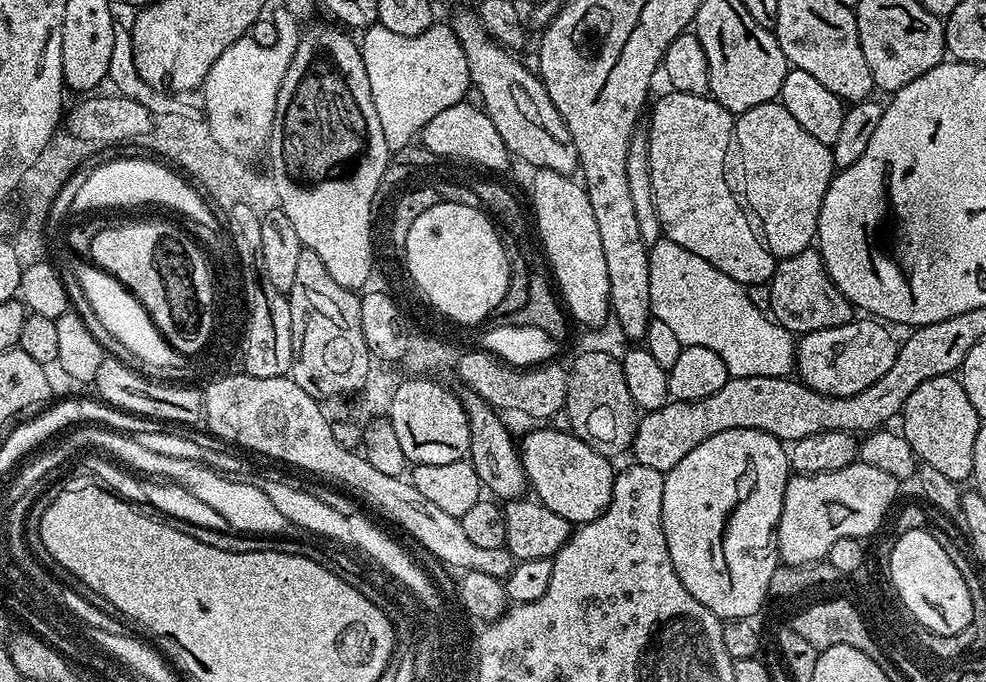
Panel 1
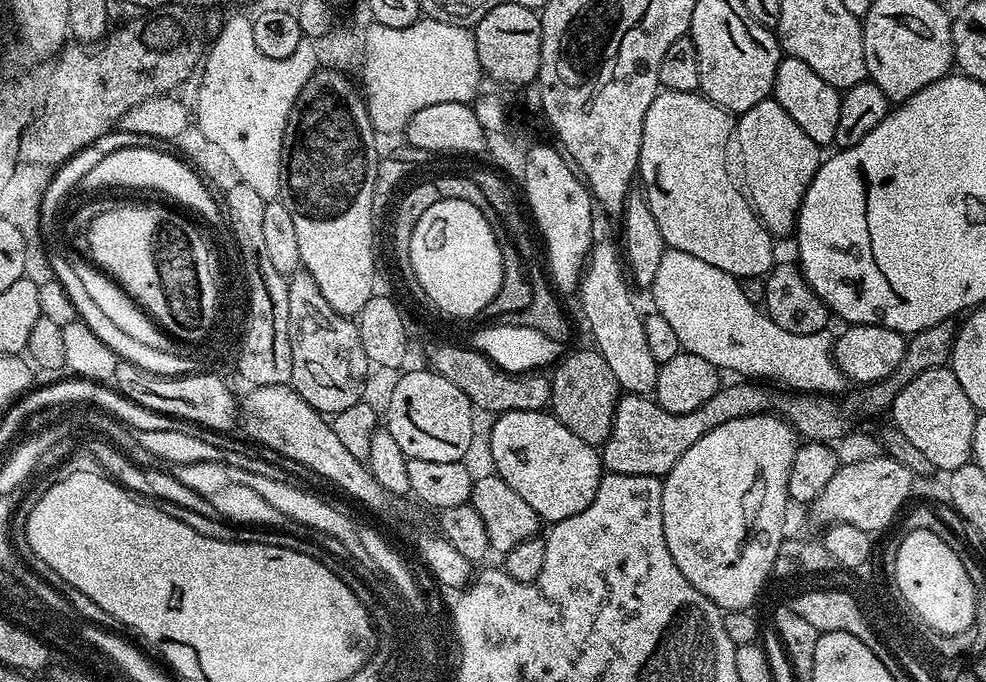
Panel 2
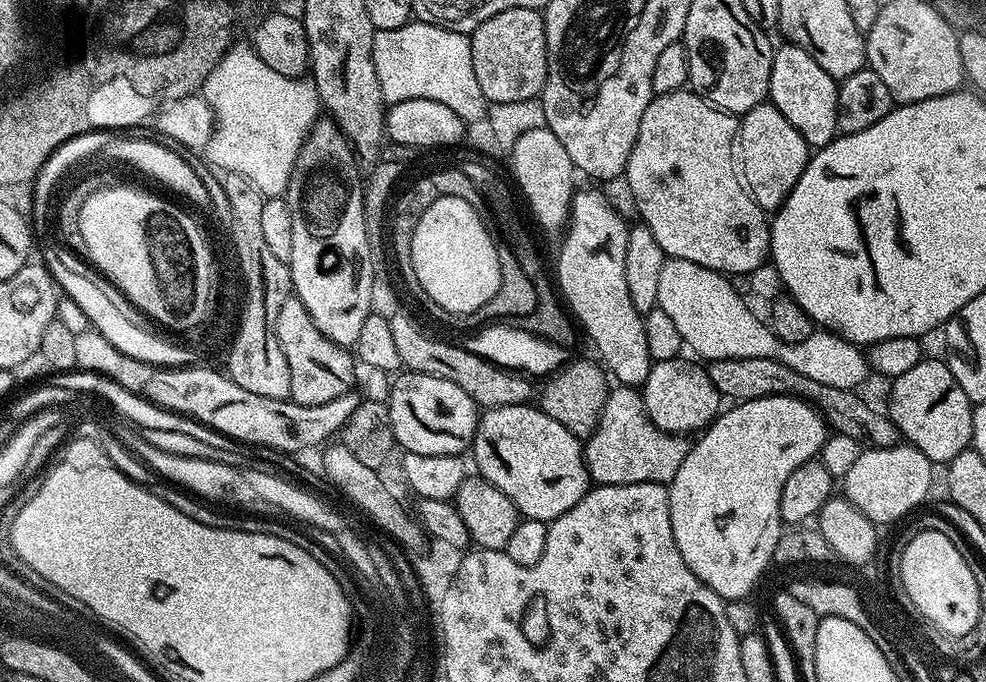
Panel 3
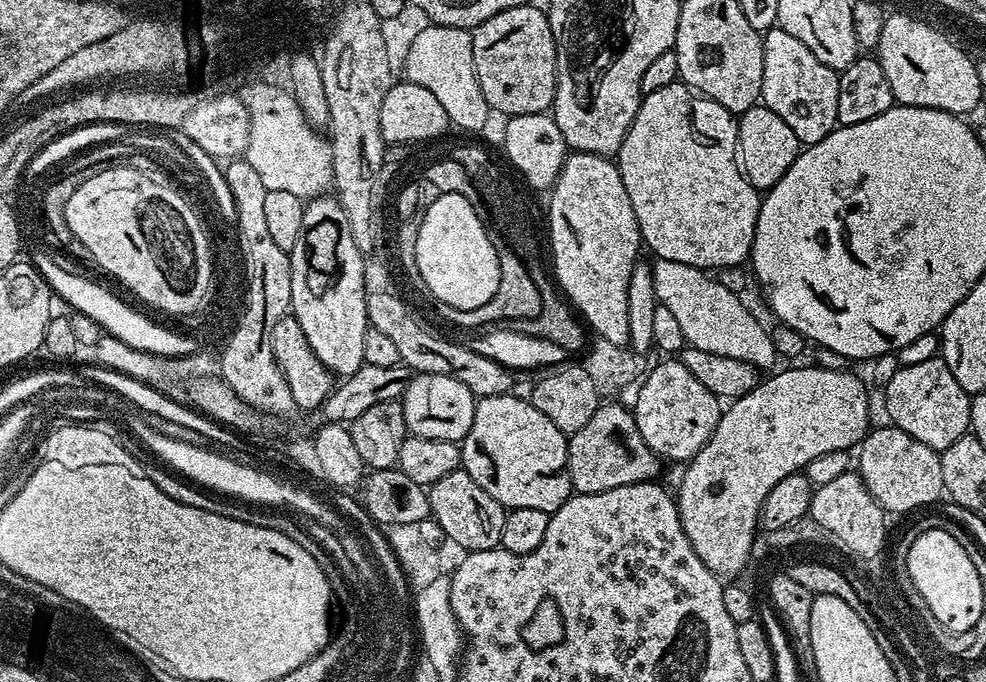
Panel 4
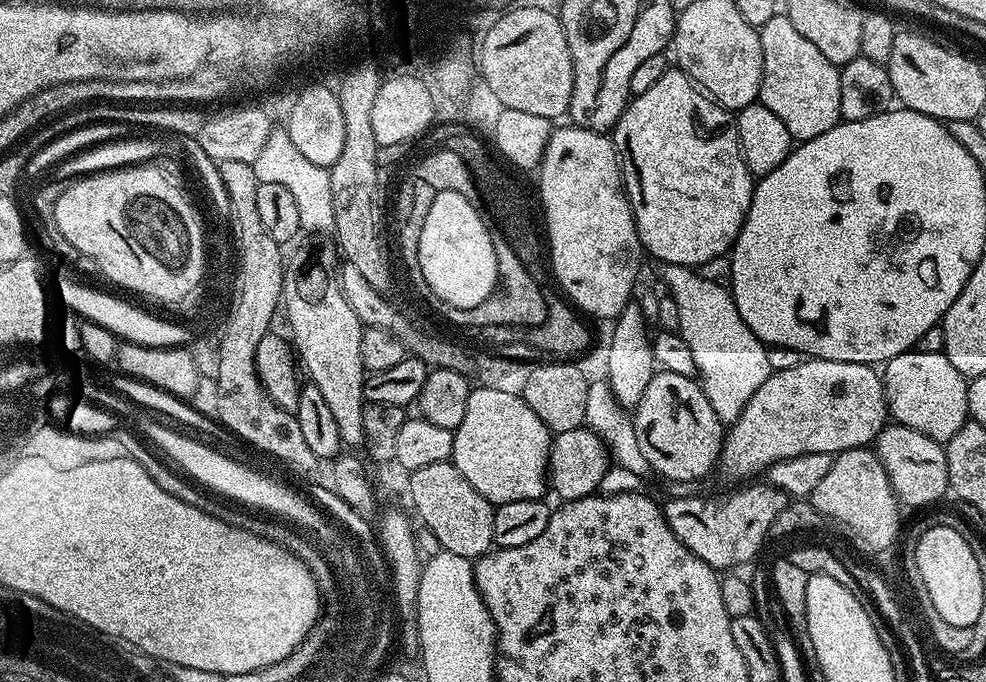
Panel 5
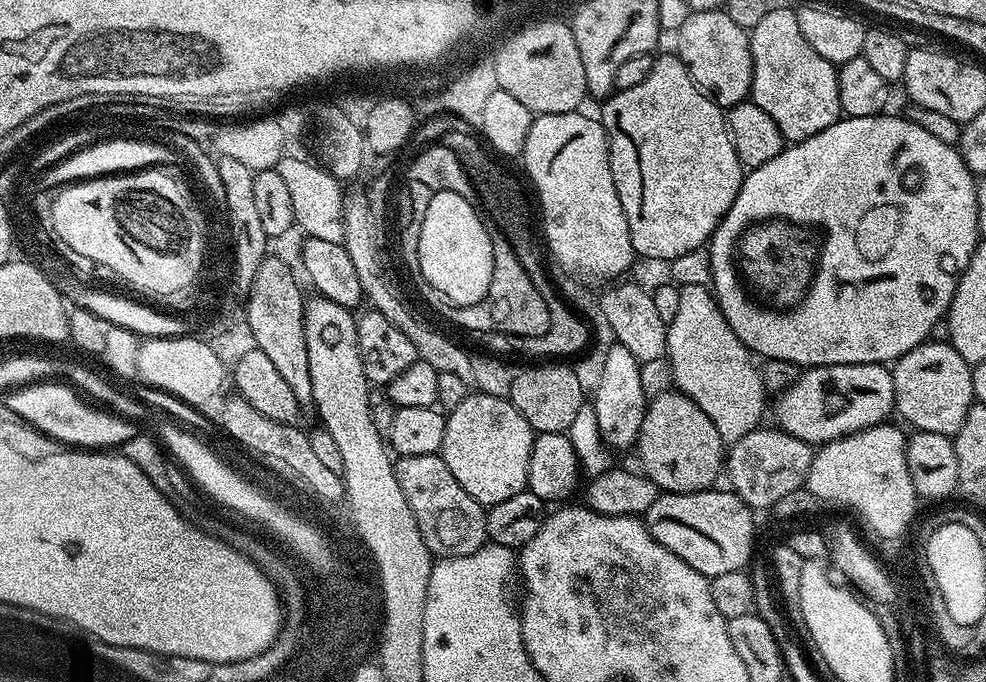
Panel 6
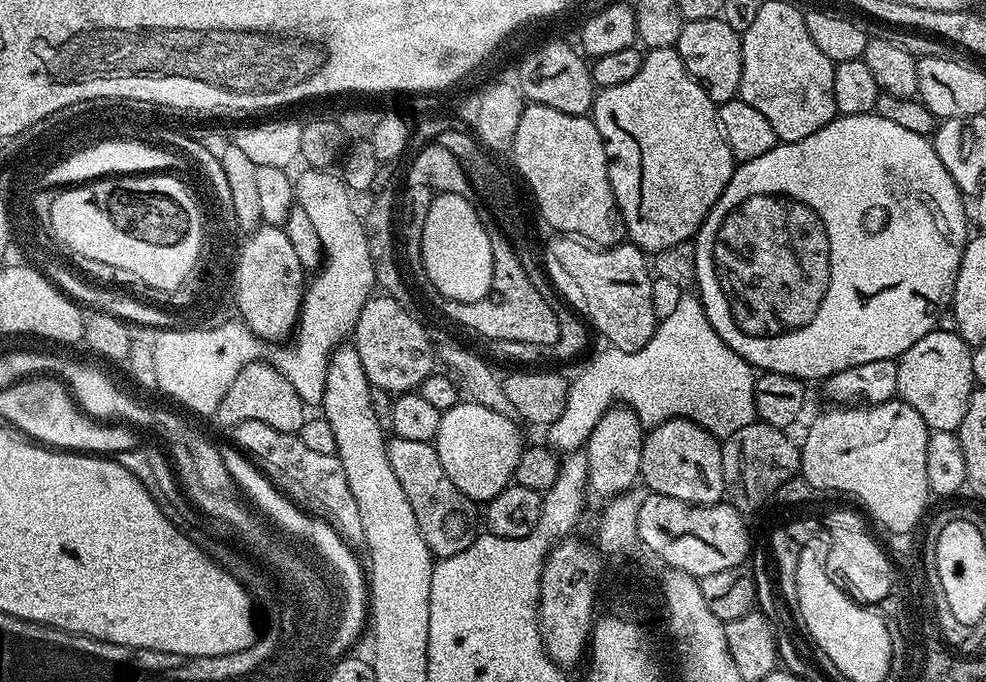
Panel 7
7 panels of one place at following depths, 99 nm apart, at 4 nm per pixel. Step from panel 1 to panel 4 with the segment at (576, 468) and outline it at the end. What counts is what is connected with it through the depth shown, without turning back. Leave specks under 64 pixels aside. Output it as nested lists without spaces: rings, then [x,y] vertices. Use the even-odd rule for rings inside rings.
[[[512,395],[481,396],[477,399],[476,409],[474,410],[474,422],[460,444],[460,463],[463,471],[468,472],[470,478],[474,478],[474,482],[478,482],[478,486],[482,486],[482,490],[486,490],[486,494],[490,494],[490,498],[494,498],[499,504],[503,504],[505,509],[525,508],[526,510],[542,510],[549,514],[557,512],[574,492],[567,470],[569,437],[562,430],[558,430],[558,426],[554,426],[554,422],[550,422],[550,418],[546,418],[546,414],[542,414],[542,410],[535,408],[531,399],[524,397],[523,400],[520,396]]]

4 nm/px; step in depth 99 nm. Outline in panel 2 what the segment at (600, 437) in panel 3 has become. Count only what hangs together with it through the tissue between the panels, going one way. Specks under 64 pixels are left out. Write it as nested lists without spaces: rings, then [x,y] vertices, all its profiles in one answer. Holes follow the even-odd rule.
[[[951,323],[935,324],[921,332],[911,333],[904,345],[902,362],[877,384],[867,385],[861,396],[848,400],[840,405],[839,399],[828,394],[793,394],[784,390],[775,392],[775,387],[764,382],[738,380],[736,384],[723,385],[709,401],[704,402],[696,410],[686,414],[670,414],[663,411],[656,402],[648,396],[625,393],[621,395],[615,408],[615,418],[612,430],[602,446],[602,464],[608,472],[618,474],[642,474],[643,476],[665,477],[686,454],[686,450],[694,446],[704,434],[722,426],[734,418],[753,416],[767,412],[781,416],[796,432],[797,437],[808,442],[819,442],[831,445],[848,432],[853,431],[852,419],[855,416],[876,416],[879,412],[887,413],[892,407],[892,400],[922,370],[934,370],[945,367],[952,359],[952,341],[956,339],[956,328]]]

